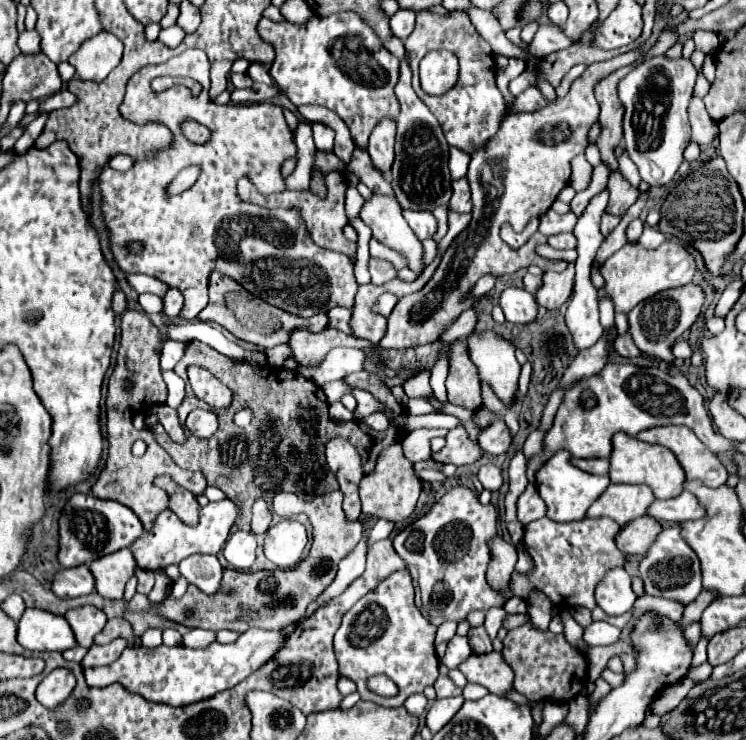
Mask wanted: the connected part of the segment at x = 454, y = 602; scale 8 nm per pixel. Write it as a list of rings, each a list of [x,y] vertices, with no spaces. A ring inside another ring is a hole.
[[[456,486],[450,488],[434,506],[428,514],[424,514],[422,518],[418,518],[414,524],[406,526],[396,538],[394,538],[394,548],[400,554],[400,558],[408,564],[408,572],[414,580],[414,588],[416,588],[416,606],[418,610],[428,618],[428,608],[438,608],[440,612],[440,620],[464,620],[466,614],[470,610],[488,610],[494,606],[504,606],[506,598],[494,590],[488,580],[486,580],[486,570],[490,564],[490,546],[488,542],[498,534],[498,510],[488,504],[480,504],[478,496],[464,488],[464,486]],[[442,586],[442,590],[434,596],[434,590]]]

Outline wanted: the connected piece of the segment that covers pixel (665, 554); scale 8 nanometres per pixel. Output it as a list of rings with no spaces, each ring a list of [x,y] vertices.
[[[680,526],[664,528],[656,538],[656,542],[650,546],[648,554],[642,558],[638,568],[640,568],[640,578],[644,582],[646,594],[676,600],[688,606],[702,592],[702,574],[700,574],[700,560],[696,558],[696,552],[684,542],[680,532],[682,532]]]

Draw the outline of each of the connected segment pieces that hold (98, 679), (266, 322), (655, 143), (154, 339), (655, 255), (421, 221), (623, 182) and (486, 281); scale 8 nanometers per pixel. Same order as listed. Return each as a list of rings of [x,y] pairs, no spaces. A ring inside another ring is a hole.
[[[302,620],[292,622],[280,630],[262,630],[250,628],[248,632],[240,634],[234,644],[218,644],[204,650],[190,650],[186,646],[160,646],[160,648],[126,648],[122,656],[100,668],[86,668],[84,676],[88,686],[108,686],[112,682],[120,682],[126,690],[132,690],[152,702],[166,702],[170,706],[186,706],[206,698],[216,696],[218,692],[234,688],[238,682],[246,680],[252,672],[256,672],[264,662],[268,662],[280,646],[290,638],[290,634],[300,626]]]
[[[220,272],[210,274],[208,286],[210,286],[210,302],[198,314],[198,320],[216,322],[216,324],[224,326],[230,334],[234,334],[236,338],[256,344],[262,350],[278,346],[278,344],[286,344],[290,338],[290,330],[294,330],[294,328],[324,330],[328,324],[326,314],[316,314],[312,318],[300,318],[300,316],[288,314],[276,306],[270,306],[268,302],[256,298],[254,294],[248,294],[248,290],[244,290],[244,286],[240,286],[234,278],[224,278],[224,274],[220,274]]]
[[[656,56],[644,64],[640,64],[636,70],[628,74],[628,78],[622,78],[618,84],[620,100],[626,108],[624,114],[624,144],[634,160],[634,164],[640,170],[640,176],[650,186],[668,186],[682,164],[682,152],[690,142],[690,122],[688,122],[688,102],[692,96],[692,88],[696,82],[696,68],[692,60],[688,58],[676,58],[668,60],[666,56]]]
[[[122,290],[114,292],[112,310],[122,316],[122,342],[120,342],[120,350],[118,350],[116,368],[108,380],[108,396],[106,396],[106,416],[108,416],[106,426],[108,426],[108,442],[110,442],[108,460],[106,460],[106,468],[102,470],[92,492],[96,498],[116,500],[116,502],[128,506],[142,520],[144,528],[150,530],[152,522],[156,520],[156,514],[168,510],[168,500],[170,500],[168,492],[164,492],[152,484],[152,480],[158,474],[168,474],[170,478],[174,478],[176,484],[180,484],[182,488],[190,490],[196,496],[204,494],[208,484],[206,484],[206,478],[200,476],[198,472],[190,472],[190,470],[176,466],[176,462],[164,452],[164,448],[160,448],[153,432],[146,435],[134,428],[132,416],[136,410],[148,410],[150,406],[164,404],[166,396],[168,396],[168,390],[166,390],[166,384],[162,380],[162,372],[158,366],[158,348],[162,344],[162,338],[160,338],[160,330],[152,324],[152,320],[146,314],[136,312],[136,310],[126,310],[126,296]],[[126,380],[132,380],[130,390],[128,390],[128,386],[124,386]],[[138,438],[145,439],[147,444],[144,458],[136,458],[132,454],[132,444]]]
[[[666,240],[656,250],[644,250],[642,246],[638,246],[638,242],[632,242],[632,244],[628,242],[602,264],[602,276],[606,284],[598,290],[598,298],[608,296],[614,302],[616,312],[628,314],[628,310],[632,310],[638,302],[642,302],[644,298],[650,298],[652,294],[658,294],[660,290],[690,284],[694,274],[696,274],[694,258],[678,242]]]
[[[404,210],[402,212],[406,222],[410,224],[410,228],[414,230],[418,240],[426,240],[432,238],[436,232],[436,220],[432,216],[432,212],[412,212],[412,210]]]
[[[616,170],[612,176],[610,176],[610,182],[608,182],[608,190],[610,190],[610,202],[608,202],[608,208],[606,212],[610,214],[624,214],[638,198],[638,190],[620,174],[620,170]]]
[[[484,276],[484,278],[480,278],[478,280],[478,284],[474,286],[474,290],[472,290],[472,294],[476,296],[476,298],[480,298],[480,296],[484,296],[484,294],[488,294],[492,288],[494,288],[494,284],[496,284],[496,278],[492,278],[492,276]]]

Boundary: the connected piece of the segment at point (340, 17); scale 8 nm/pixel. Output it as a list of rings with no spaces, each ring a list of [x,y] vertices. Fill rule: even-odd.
[[[346,10],[346,12],[324,16],[324,18],[318,18],[316,14],[312,14],[306,24],[292,24],[286,20],[274,22],[274,20],[262,18],[258,22],[258,34],[266,42],[270,42],[276,52],[276,58],[270,66],[270,74],[274,82],[286,92],[290,102],[296,106],[318,104],[336,112],[346,122],[352,142],[356,146],[360,148],[368,146],[368,138],[372,130],[376,128],[376,124],[380,122],[380,118],[384,116],[394,120],[398,118],[400,106],[394,94],[394,86],[400,76],[400,60],[382,46],[376,32],[356,12]]]

